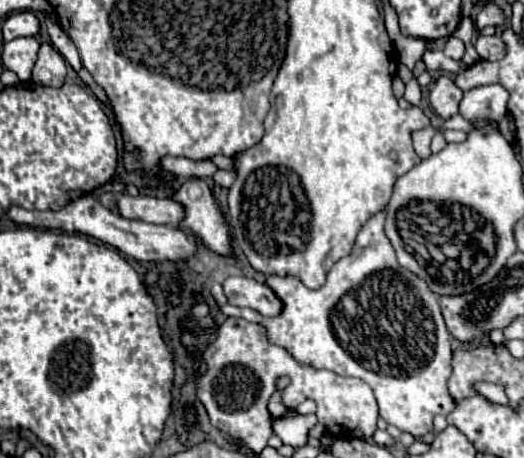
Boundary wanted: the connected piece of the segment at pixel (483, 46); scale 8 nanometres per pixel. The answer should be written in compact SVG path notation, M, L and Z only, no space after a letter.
M479 35L477 41L475 41L475 49L477 49L479 57L485 59L485 61L499 61L505 55L505 51L507 51L505 43L497 35L493 35L493 37Z

